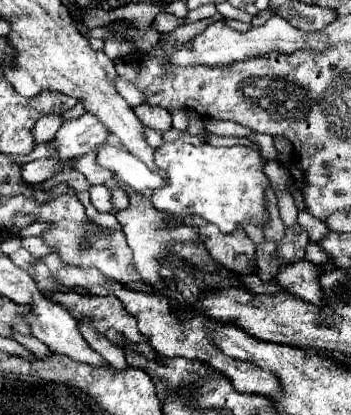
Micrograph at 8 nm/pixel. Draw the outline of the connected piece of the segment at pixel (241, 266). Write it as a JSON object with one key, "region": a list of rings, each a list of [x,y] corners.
{"region":[[[216,225],[200,227],[206,237],[208,253],[226,269],[240,275],[250,275],[256,269],[256,245],[248,239],[246,231],[240,227],[234,235],[224,235]]]}

